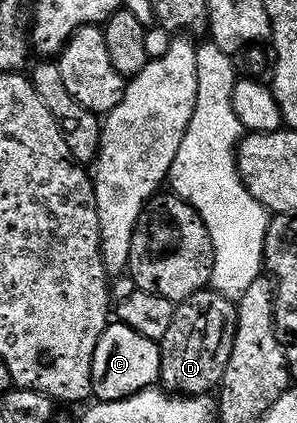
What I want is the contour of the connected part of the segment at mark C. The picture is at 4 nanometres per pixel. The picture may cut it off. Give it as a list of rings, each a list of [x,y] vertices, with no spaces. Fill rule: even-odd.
[[[118,320],[109,321],[108,326],[102,332],[98,344],[94,348],[92,357],[92,392],[101,402],[113,402],[119,398],[128,398],[140,390],[147,390],[160,377],[160,344],[157,339],[147,338],[134,328],[123,326]]]

